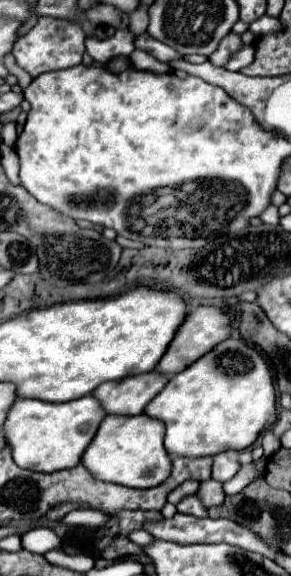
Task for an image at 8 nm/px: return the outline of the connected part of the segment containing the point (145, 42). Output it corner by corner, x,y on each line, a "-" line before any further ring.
147,33
139,35
139,39
137,39
135,47
139,47
139,49
143,49
143,51
151,53
155,59
159,59
159,61
163,61
163,63
171,63
171,61
177,61
177,59
183,59
183,55
181,55
181,53
177,53
177,51
175,51
175,49
171,49
169,45
163,45
161,41
151,39

